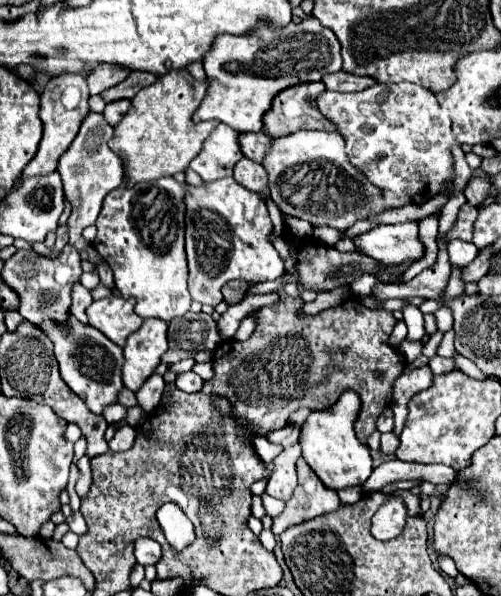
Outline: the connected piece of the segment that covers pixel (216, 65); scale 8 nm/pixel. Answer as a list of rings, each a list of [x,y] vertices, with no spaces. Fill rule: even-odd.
[[[315,16],[303,18],[299,24],[289,22],[283,28],[259,26],[241,36],[217,34],[211,48],[203,54],[209,90],[193,114],[193,120],[203,122],[217,118],[237,132],[261,132],[263,114],[281,90],[303,82],[319,82],[325,74],[339,72],[341,62],[337,36]]]

